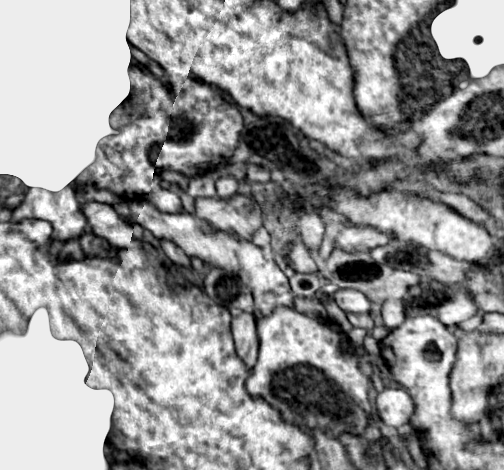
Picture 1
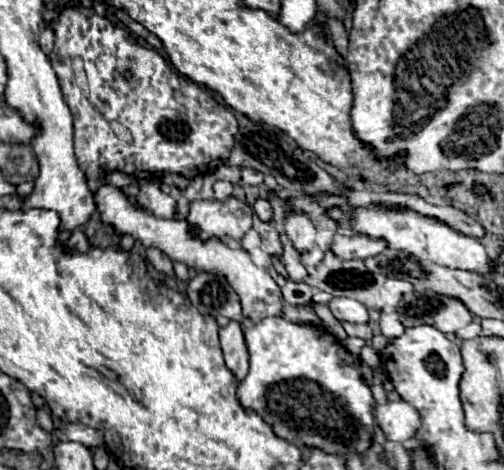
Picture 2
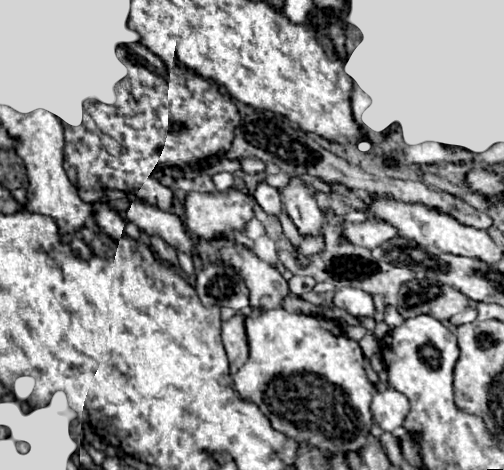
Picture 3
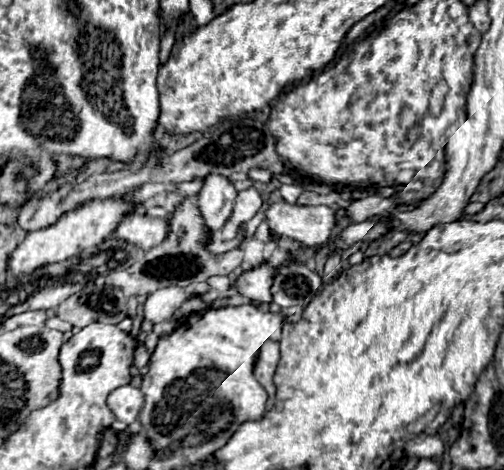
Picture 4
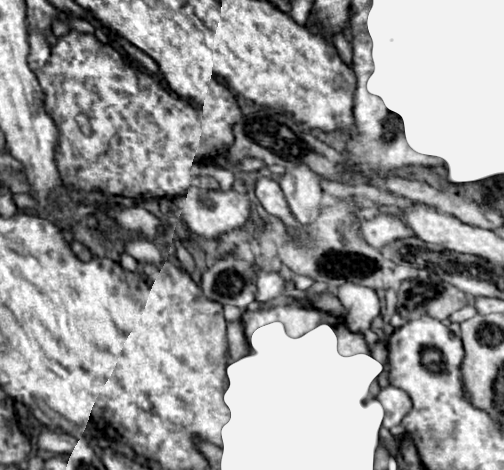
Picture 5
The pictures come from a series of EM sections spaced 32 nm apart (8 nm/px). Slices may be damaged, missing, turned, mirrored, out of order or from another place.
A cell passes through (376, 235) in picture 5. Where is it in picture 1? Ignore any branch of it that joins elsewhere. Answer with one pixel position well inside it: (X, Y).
(353, 239)

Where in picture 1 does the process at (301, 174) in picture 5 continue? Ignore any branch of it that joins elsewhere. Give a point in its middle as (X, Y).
(312, 227)

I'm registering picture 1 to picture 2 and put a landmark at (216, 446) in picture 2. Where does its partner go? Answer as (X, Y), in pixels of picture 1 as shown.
(220, 436)

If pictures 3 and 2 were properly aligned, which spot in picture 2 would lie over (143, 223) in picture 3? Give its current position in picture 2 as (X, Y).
(140, 234)

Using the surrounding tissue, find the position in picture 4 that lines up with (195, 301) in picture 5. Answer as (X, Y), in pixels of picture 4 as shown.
(308, 322)

